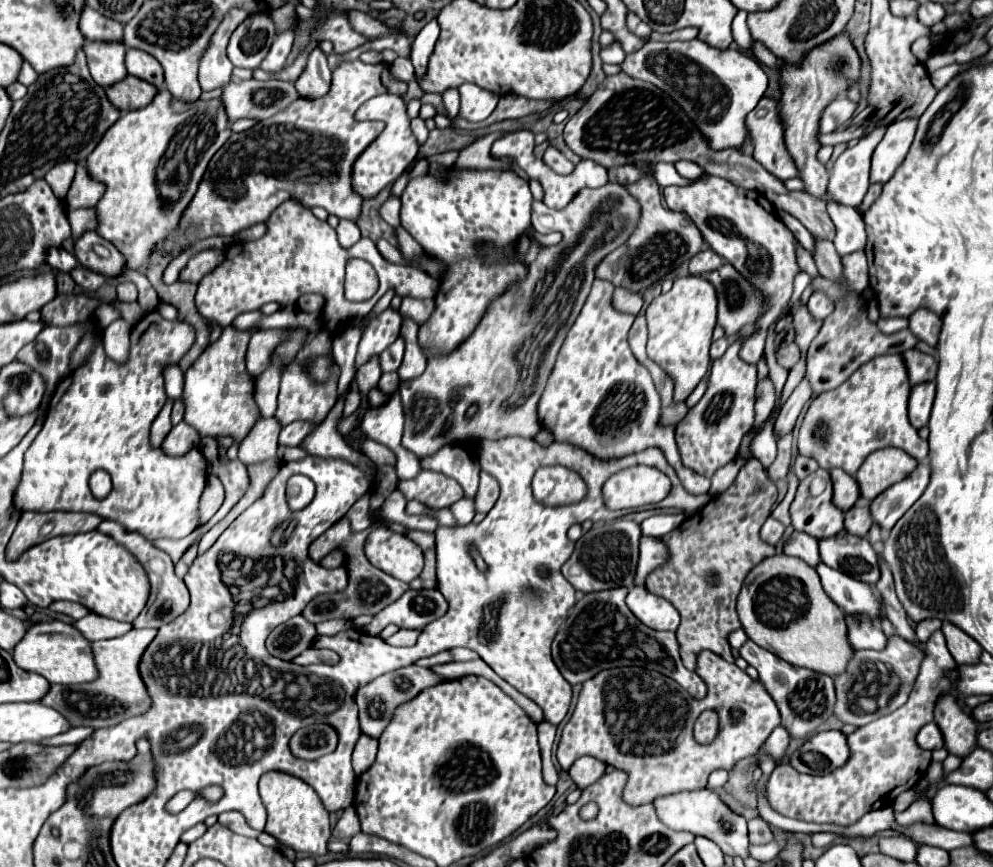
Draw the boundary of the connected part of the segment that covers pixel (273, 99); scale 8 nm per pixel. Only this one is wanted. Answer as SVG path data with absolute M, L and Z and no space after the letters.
M231 80L223 88L223 104L229 116L229 122L235 122L239 118L271 118L283 108L291 106L301 94L297 92L293 82L281 82L281 80L245 80L235 82Z

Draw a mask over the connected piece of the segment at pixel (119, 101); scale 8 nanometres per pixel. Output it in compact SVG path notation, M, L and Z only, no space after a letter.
M127 76L121 82L107 86L105 92L115 108L119 108L121 112L129 112L129 110L139 110L139 108L147 106L153 100L153 96L157 94L157 88L147 84L145 80Z

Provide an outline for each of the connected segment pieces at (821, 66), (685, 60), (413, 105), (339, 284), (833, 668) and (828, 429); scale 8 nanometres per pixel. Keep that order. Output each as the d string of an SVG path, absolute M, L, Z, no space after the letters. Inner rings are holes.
M837 36L831 40L831 44L825 44L823 48L815 48L811 56L807 58L807 64L803 68L791 68L789 64L783 64L781 74L781 110L783 110L783 124L785 124L785 144L787 150L797 166L799 178L803 180L803 192L821 198L823 196L823 184L827 184L827 170L817 160L817 150L821 144L817 142L819 132L819 116L823 108L835 100L835 96L847 92L851 84L857 82L861 70L859 56L855 48L851 48L849 36Z
M699 38L691 42L647 42L639 52L633 52L625 58L621 64L623 72L627 72L633 78L645 80L655 84L657 88L665 90L673 96L673 100L685 110L685 114L693 120L693 124L699 128L701 136L707 140L711 150L727 150L735 148L741 150L749 138L749 128L745 124L747 114L757 106L757 102L763 98L767 88L767 74L763 72L761 64L739 50L717 50L709 44L701 42Z
M381 94L381 96L367 100L355 112L355 120L381 120L381 122L385 122L385 130L363 150L363 154L359 156L359 160L355 160L355 166L353 166L352 187L363 199L377 196L387 184L397 180L401 176L401 172L405 172L409 168L409 164L417 158L419 144L409 128L409 118L414 119L419 116L421 101L413 99L406 107L408 107L407 114L405 114L405 102L401 96Z
M285 200L271 212L265 224L267 232L259 240L235 244L233 254L241 256L247 266L233 266L227 260L223 260L215 270L211 270L201 278L197 286L195 304L203 318L211 318L211 312L214 312L214 319L218 320L222 327L226 327L231 325L239 312L259 310L267 302L277 302L281 308L287 308L295 304L301 294L313 292L323 294L325 298L321 310L323 330L335 336L343 328L347 328L345 324L349 324L351 316L367 316L373 310L375 302L389 288L397 288L399 296L411 296L411 298L433 298L439 290L439 282L427 276L425 272L411 266L395 266L387 262L375 248L373 240L369 238L361 238L355 246L343 248L337 240L335 230L331 230L327 222L315 218L313 212L297 200ZM349 258L367 260L377 272L379 290L367 302L349 302L343 296L345 264ZM357 306L361 306L359 312Z
M775 554L755 566L743 584L737 600L737 614L745 634L775 656L793 666L807 666L829 676L837 676L847 666L853 648L847 644L847 624L843 610L831 604L819 584L815 568L791 556Z
M899 354L869 360L839 388L821 392L813 398L799 430L799 454L813 458L825 470L843 468L851 476L855 476L871 452L887 446L901 448L917 462L923 462L929 454L929 444L919 438L917 430L909 424L909 392L911 384L907 380L907 368L903 368Z

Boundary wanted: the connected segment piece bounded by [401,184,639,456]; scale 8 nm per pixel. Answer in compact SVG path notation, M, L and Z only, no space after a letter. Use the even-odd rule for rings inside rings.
M605 184L605 186L601 186L601 188L581 188L581 190L577 192L577 196L573 196L573 200L571 200L565 208L561 208L561 210L549 210L549 208L543 206L539 200L533 200L533 210L531 210L531 214L533 214L533 216L531 216L531 226L535 226L535 230L553 230L553 232L561 232L561 234L563 234L561 242L559 242L557 246L543 246L543 248L539 250L535 262L527 266L525 278L519 280L519 282L515 282L515 284L511 284L511 286L507 286L505 292L503 292L497 300L493 300L493 302L489 304L489 308L485 310L481 322L479 322L477 328L471 332L471 336L465 338L465 340L463 340L453 352L449 352L447 356L431 356L431 358L427 360L425 372L423 372L421 376L409 380L407 386L405 386L407 392L401 396L403 414L405 414L405 432L403 432L401 444L403 444L403 448L407 448L409 452L413 452L415 456L427 456L427 454L431 454L431 452L435 452L435 450L439 450L439 448L443 448L443 446L447 446L447 444L455 444L455 442L465 440L465 438L469 438L469 436L477 436L477 438L485 438L485 440L501 440L501 438L507 438L507 436L521 436L521 438L533 438L533 436L535 436L533 440L539 442L539 444L551 444L551 442L555 440L553 434L551 434L551 430L541 428L541 424L539 424L539 418L537 418L537 404L539 404L539 398L541 398L541 394L543 394L543 390L545 390L545 386L547 386L547 380L549 380L551 370L553 370L553 366L555 366L555 358L557 358L557 354L559 354L559 350L561 350L561 346L563 346L563 342L565 342L565 338L567 338L567 332L571 330L573 322L577 320L577 316L579 316L579 312L581 312L581 308L583 308L583 304L585 304L585 300L587 300L587 294L589 294L591 282L593 282L593 268L595 268L595 264L601 262L609 252L613 252L617 246L621 246L621 244L627 240L627 236L631 234L631 228L635 228L635 220L639 218L639 204L635 204L635 200L631 200L631 196L627 196L627 192L625 192L623 186L619 186L619 184ZM471 404L477 404L477 406L479 406L479 412L475 414L475 418L467 420L467 418L465 418L465 412L467 412L467 408L469 408ZM417 420L431 420L431 424L429 424L423 432L417 434Z

